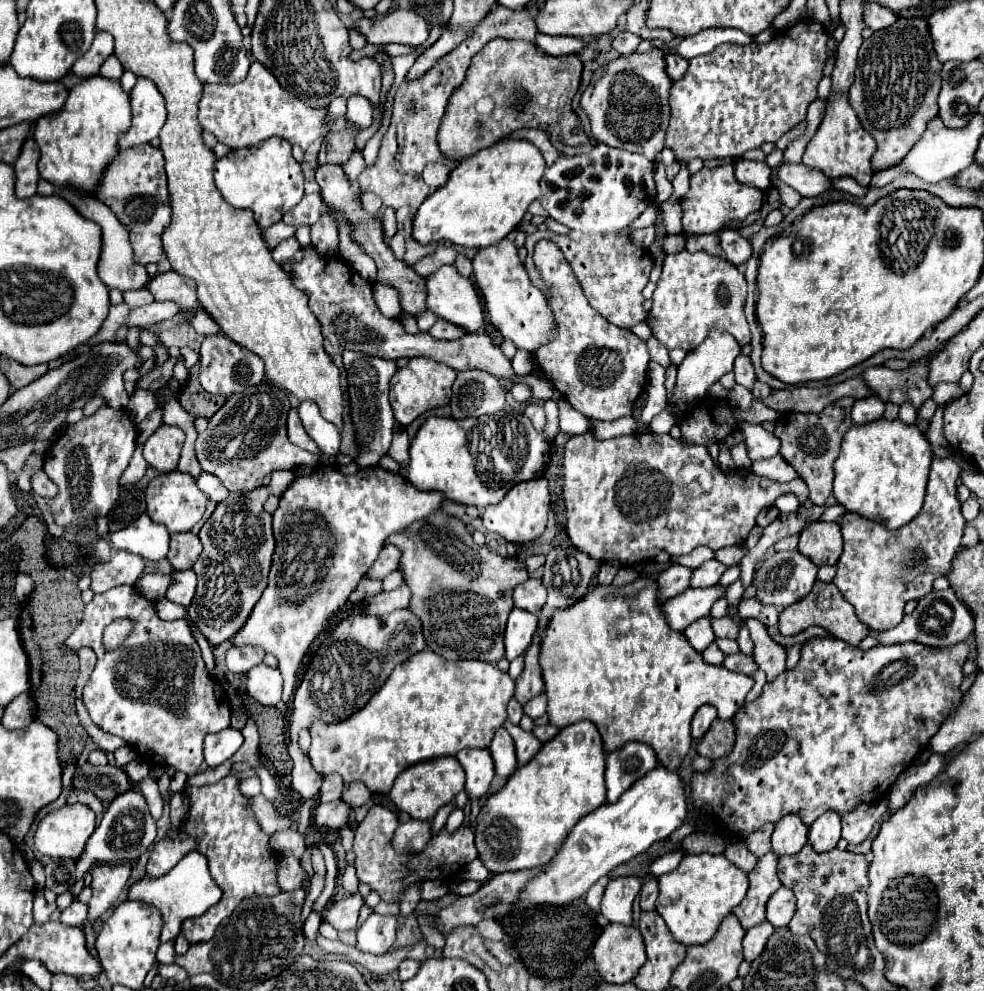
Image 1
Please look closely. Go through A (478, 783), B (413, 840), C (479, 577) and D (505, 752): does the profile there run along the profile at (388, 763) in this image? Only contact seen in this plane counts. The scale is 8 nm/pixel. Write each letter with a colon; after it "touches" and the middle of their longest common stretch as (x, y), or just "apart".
A: touches (471, 747)
B: apart
C: touches (459, 659)
D: touches (493, 736)

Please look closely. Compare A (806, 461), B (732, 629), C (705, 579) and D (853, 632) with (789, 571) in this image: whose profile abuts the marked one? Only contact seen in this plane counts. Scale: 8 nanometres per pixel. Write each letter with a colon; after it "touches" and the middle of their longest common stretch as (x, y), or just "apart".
A: apart
B: apart
C: apart
D: touches (802, 598)

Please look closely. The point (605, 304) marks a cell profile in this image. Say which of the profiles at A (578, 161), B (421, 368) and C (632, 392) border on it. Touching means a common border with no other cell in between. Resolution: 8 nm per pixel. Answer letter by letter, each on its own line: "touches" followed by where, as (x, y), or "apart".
A: touches (599, 233)
B: apart
C: touches (579, 285)

